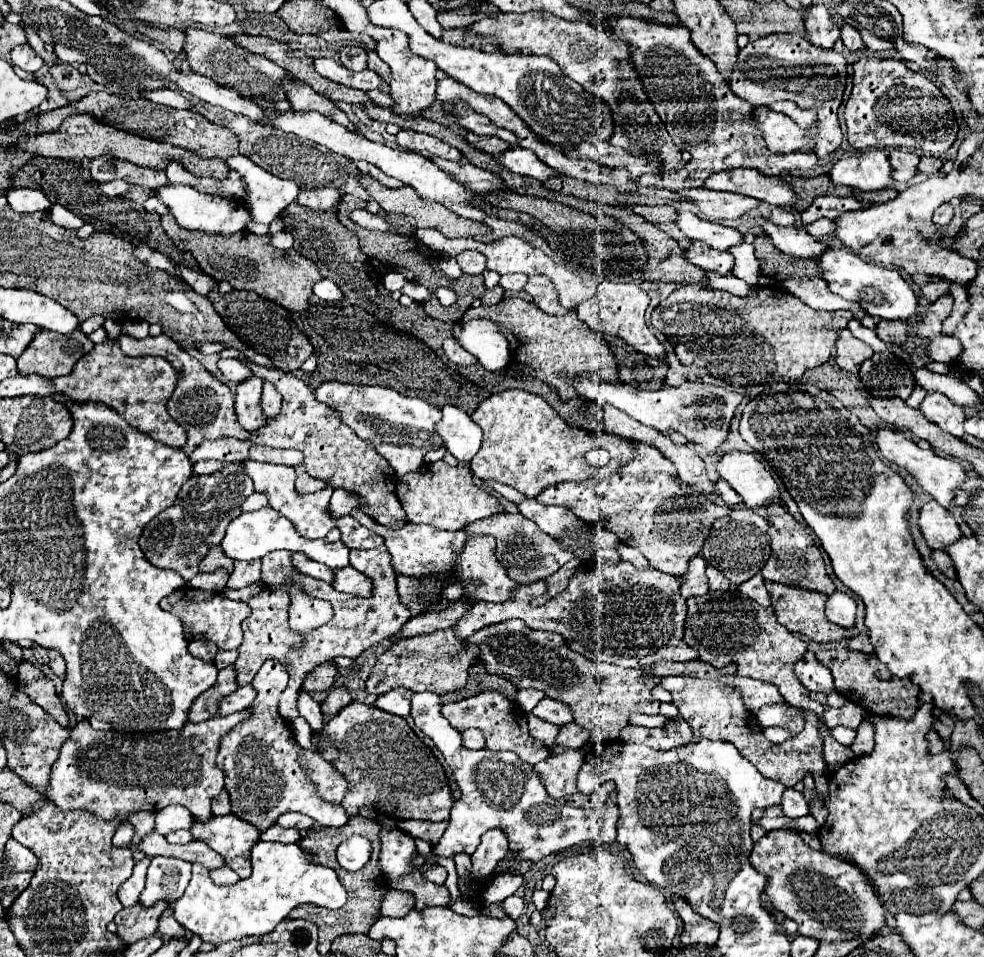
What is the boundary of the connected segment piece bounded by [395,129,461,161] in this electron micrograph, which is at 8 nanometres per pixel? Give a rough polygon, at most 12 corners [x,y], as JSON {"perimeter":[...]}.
{"perimeter":[[405,131],[397,137],[401,149],[423,157],[459,161],[455,147],[431,135]]}

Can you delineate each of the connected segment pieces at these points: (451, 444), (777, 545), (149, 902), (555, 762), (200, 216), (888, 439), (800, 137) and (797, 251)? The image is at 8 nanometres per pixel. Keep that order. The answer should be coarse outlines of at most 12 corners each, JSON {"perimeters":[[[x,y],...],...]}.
{"perimeters":[[[445,405],[439,423],[447,451],[469,463],[483,431],[463,409]],[[767,507],[771,551],[761,575],[831,595],[813,533]],[[153,857],[139,903],[173,905],[183,895],[191,863]],[[579,749],[537,763],[553,799],[577,793],[585,758]],[[165,185],[155,197],[179,227],[231,237],[251,213],[243,199]],[[879,429],[875,445],[943,507],[965,471],[903,433]],[[769,107],[753,109],[767,149],[813,151],[815,131]],[[755,223],[787,255],[813,259],[827,245],[803,227]]]}

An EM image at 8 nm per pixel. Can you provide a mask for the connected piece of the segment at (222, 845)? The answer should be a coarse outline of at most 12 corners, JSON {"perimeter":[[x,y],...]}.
{"perimeter":[[229,813],[193,821],[189,831],[241,879],[261,835]]}

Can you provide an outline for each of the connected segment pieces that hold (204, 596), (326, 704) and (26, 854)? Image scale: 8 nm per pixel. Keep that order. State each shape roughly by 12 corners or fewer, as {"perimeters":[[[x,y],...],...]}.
{"perimeters":[[[177,589],[159,605],[181,619],[187,641],[241,645],[251,613],[223,593]],[[345,687],[329,691],[321,703],[323,721],[331,721],[347,703]],[[15,839],[7,843],[7,865],[15,871],[35,871],[37,857]]]}

